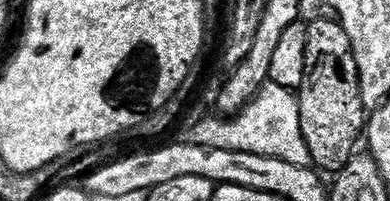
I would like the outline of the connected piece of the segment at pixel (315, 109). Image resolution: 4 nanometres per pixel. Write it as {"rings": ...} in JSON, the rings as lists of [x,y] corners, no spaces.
{"rings":[[[322,18],[308,25],[306,66],[308,76],[298,89],[302,138],[306,138],[312,164],[317,169],[325,168],[331,174],[338,174],[357,151],[356,139],[361,139],[366,127],[366,109],[350,38],[335,19]]]}

